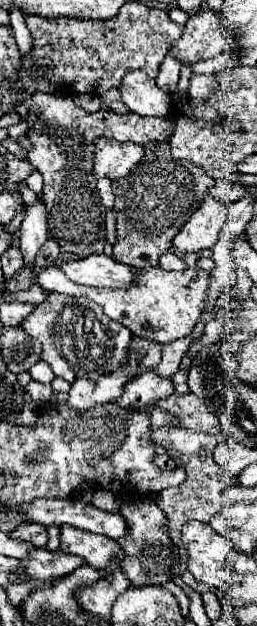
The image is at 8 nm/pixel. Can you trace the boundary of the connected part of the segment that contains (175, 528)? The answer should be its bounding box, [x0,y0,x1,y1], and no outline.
[152,427,238,545]

